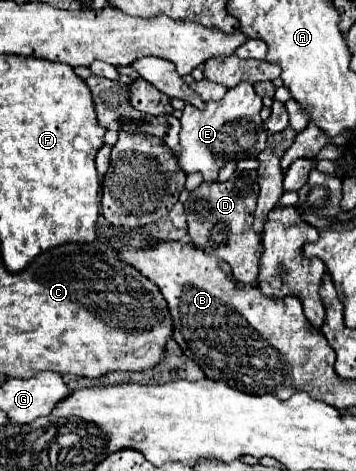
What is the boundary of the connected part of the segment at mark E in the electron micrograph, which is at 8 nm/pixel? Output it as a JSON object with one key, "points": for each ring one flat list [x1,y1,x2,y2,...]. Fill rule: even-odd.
{"points":[[240,83,234,89,228,89,226,97,218,103,208,101,206,109,200,111,186,103,180,123,180,151,176,161,184,173,202,173,204,181,214,183,218,171,228,161,238,161,244,157,256,157,266,145,266,133,262,131,262,97,256,95,250,83]]}

